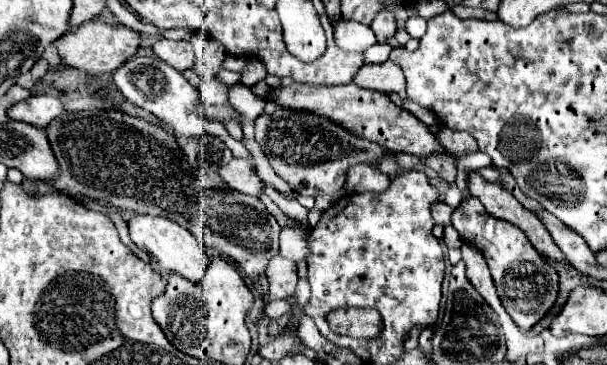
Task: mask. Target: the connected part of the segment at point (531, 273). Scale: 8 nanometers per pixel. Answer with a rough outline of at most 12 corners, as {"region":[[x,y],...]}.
{"region":[[475,197],[453,227],[483,253],[505,311],[529,331],[557,273],[519,227]]}

